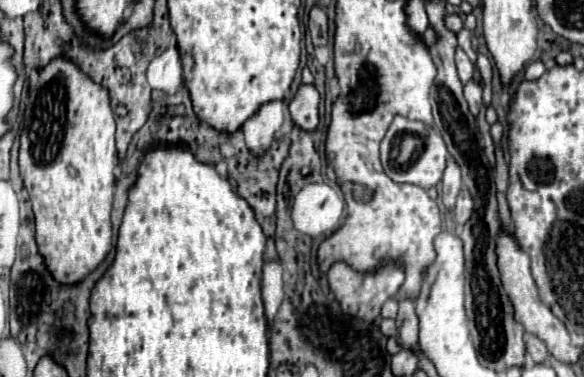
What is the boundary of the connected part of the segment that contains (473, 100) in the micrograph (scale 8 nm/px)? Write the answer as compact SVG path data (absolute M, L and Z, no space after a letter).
M470 80L470 82L464 86L464 98L466 98L468 106L470 106L470 112L472 112L474 116L478 116L478 112L480 112L480 108L482 108L482 88L480 88L474 80Z

